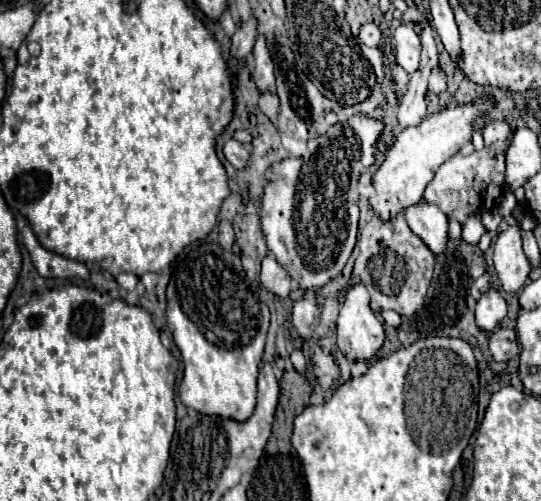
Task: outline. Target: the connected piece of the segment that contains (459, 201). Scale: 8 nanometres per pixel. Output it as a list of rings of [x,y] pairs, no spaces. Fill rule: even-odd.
[[[482,148],[482,152],[472,152],[468,156],[458,152],[448,162],[444,162],[444,166],[438,168],[422,200],[438,206],[448,218],[454,218],[460,224],[464,224],[468,218],[472,216],[482,218],[484,212],[490,212],[490,208],[496,208],[496,204],[506,192],[504,178],[506,178],[506,152],[490,154],[488,148]]]

